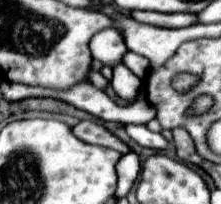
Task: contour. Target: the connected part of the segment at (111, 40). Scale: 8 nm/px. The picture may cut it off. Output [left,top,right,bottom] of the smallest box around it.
[89,28,127,66]

